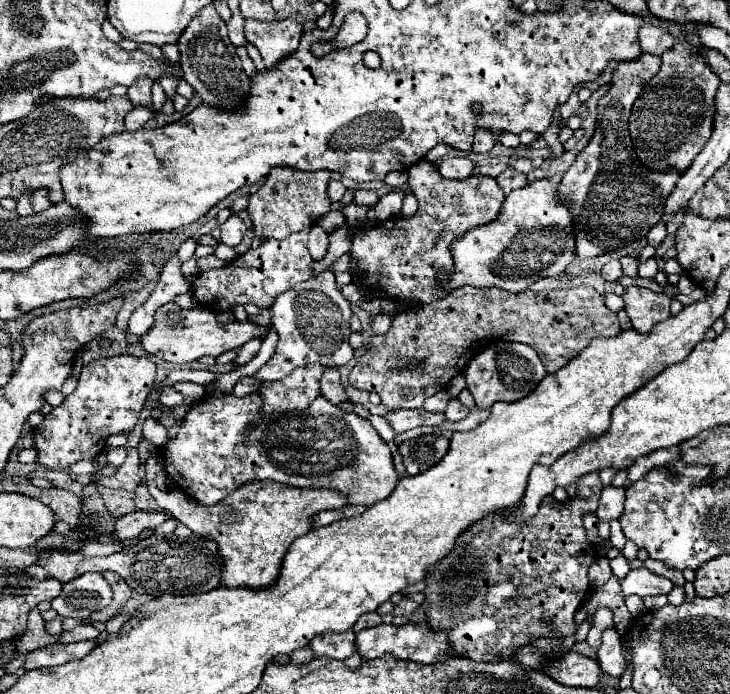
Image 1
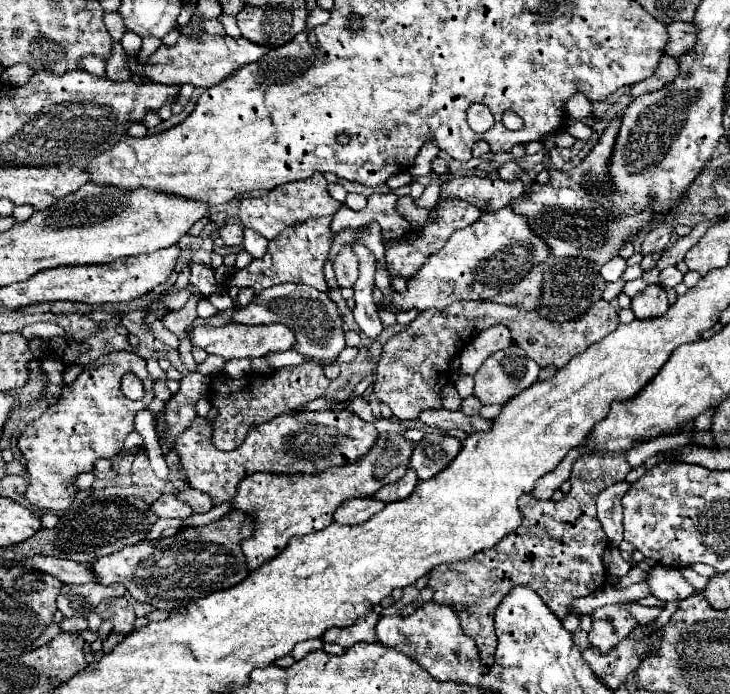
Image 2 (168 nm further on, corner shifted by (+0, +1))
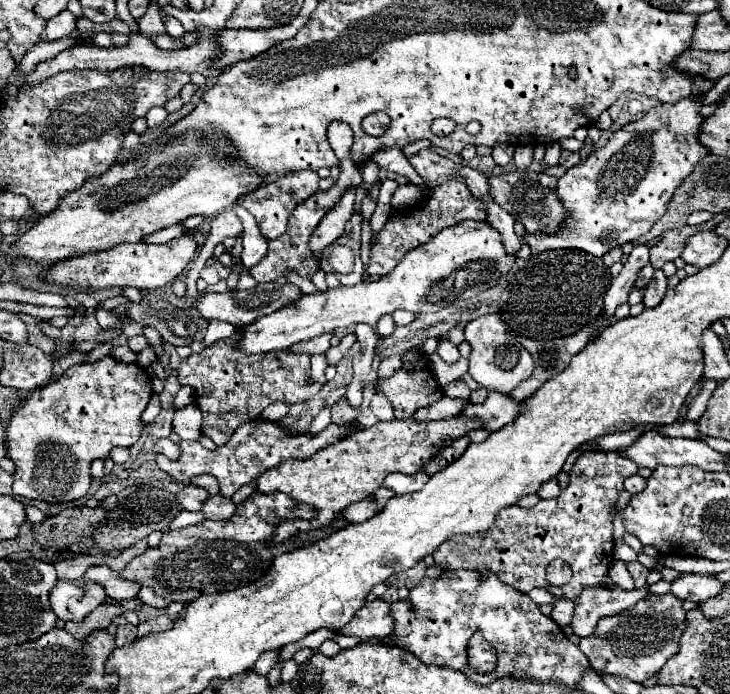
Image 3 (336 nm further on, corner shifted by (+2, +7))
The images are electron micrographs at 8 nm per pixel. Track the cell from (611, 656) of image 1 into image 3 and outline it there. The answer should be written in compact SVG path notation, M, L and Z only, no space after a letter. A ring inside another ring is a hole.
M645 584L643 588L637 590L623 590L619 586L593 586L593 588L585 588L577 600L575 600L575 608L573 608L573 620L571 620L571 628L573 634L577 636L591 636L595 632L597 620L611 616L611 614L619 614L623 610L633 608L633 604L641 598L645 598L649 594L649 586Z

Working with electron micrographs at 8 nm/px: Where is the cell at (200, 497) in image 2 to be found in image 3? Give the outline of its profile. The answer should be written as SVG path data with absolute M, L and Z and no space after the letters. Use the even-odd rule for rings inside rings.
M211 496L201 511L205 518L209 520L229 520L235 514L235 504L231 498L221 498L221 496Z

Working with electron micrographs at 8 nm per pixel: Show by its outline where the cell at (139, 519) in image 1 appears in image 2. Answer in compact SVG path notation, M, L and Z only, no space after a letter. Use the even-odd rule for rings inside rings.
M173 494L159 496L151 504L151 512L155 512L155 516L159 516L159 518L185 518L185 516L193 514L193 510L185 502L177 500Z

